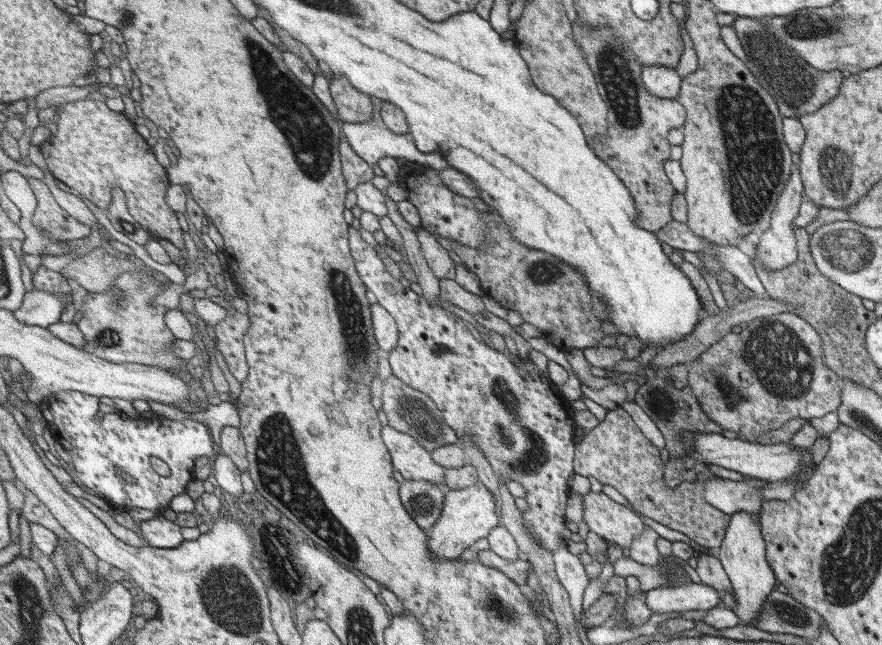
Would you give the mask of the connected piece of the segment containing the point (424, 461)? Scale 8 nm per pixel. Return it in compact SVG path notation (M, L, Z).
M383 424L382 442L391 454L395 470L404 480L425 480L429 483L443 483L446 480L447 470L435 464L430 452L414 437Z

